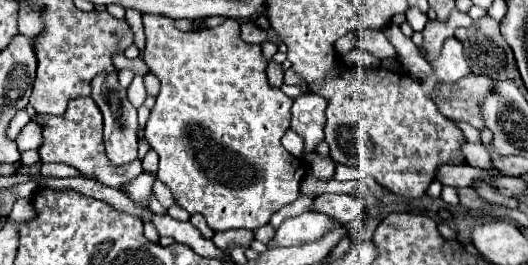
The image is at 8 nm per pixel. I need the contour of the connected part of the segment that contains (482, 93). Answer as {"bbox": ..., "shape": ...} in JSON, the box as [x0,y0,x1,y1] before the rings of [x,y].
{"bbox":[434,74,496,130],"shape":[[[470,74],[454,84],[440,84],[434,100],[438,110],[458,122],[468,122],[478,130],[484,130],[484,118],[482,118],[482,102],[486,96],[494,94],[496,80],[484,74]]]}

